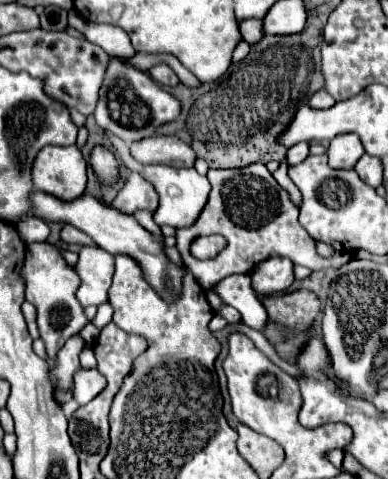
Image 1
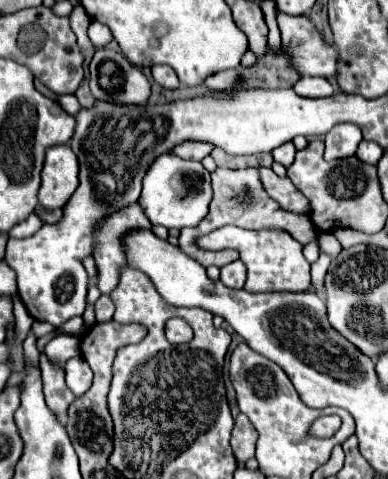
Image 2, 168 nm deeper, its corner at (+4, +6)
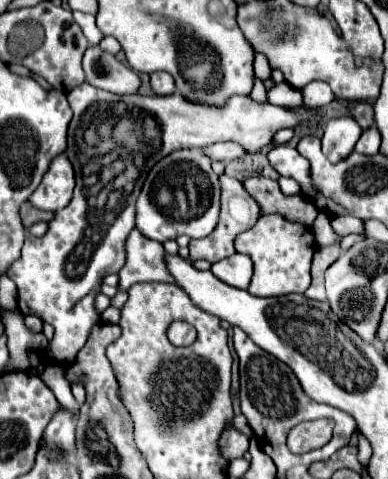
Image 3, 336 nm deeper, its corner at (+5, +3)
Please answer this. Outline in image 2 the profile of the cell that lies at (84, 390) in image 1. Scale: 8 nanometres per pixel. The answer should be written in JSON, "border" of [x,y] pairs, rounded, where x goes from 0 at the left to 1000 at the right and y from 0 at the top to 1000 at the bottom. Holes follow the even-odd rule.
{"border":[[[193,743],[183,752],[173,752],[168,760],[168,789],[173,789],[173,806],[193,827],[214,827],[240,797],[240,777],[229,768],[229,760],[219,760],[219,752],[209,743]]]}

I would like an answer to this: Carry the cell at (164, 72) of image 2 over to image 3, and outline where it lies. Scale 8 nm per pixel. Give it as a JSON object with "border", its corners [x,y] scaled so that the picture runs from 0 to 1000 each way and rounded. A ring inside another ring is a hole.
{"border":[[[402,148],[387,157],[387,177],[397,186],[402,198],[443,198],[454,190],[448,182],[448,165],[438,152],[423,152],[423,148]]]}

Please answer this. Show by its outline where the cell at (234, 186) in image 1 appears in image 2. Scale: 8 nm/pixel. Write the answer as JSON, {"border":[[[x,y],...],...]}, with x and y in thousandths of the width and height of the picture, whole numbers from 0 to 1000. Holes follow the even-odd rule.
{"border":[[[559,351],[549,363],[549,422],[544,422],[544,434],[539,434],[539,447],[528,451],[528,459],[503,472],[503,476],[477,476],[466,480],[466,493],[461,493],[461,518],[503,539],[508,547],[528,551],[528,555],[580,555],[601,543],[616,539],[616,530],[606,522],[523,522],[523,518],[497,518],[497,501],[508,501],[513,493],[528,493],[539,484],[549,484],[554,476],[570,476],[570,472],[585,472],[585,468],[606,468],[606,472],[631,472],[631,476],[652,476],[652,480],[673,480],[673,476],[724,476],[735,484],[745,484],[760,501],[771,501],[776,509],[791,509],[812,497],[812,484],[807,484],[807,468],[791,451],[771,451],[771,447],[755,447],[755,443],[740,443],[729,438],[704,413],[693,413],[693,405],[683,405],[678,397],[678,384],[662,367],[662,355],[657,351],[637,351],[637,355],[580,355],[580,351]]]}

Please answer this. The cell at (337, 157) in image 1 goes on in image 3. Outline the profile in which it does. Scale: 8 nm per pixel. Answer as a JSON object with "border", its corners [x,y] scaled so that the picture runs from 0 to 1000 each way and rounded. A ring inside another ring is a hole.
{"border":[[[866,244],[840,257],[840,273],[830,286],[830,315],[856,336],[871,340],[876,332],[892,332],[912,303],[923,299],[933,282],[928,261],[907,244]]]}

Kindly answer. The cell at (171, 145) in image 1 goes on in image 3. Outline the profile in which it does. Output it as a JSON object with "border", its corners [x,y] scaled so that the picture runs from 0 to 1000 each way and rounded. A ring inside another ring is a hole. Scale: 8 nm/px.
{"border":[[[552,299],[552,303],[526,307],[521,319],[536,332],[546,332],[546,336],[577,336],[577,340],[588,340],[588,336],[629,324],[629,311],[619,303],[608,303],[608,299]]]}

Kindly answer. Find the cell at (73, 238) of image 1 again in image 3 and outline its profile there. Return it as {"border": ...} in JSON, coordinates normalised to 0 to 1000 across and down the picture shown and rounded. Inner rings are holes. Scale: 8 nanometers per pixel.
{"border":[[[77,420],[57,424],[52,449],[57,449],[57,466],[62,466],[62,474],[72,474],[72,470],[82,470],[82,466],[93,466],[93,461],[119,461],[119,466],[124,466],[129,457],[139,457],[139,445],[103,441],[103,436],[93,436]]]}

